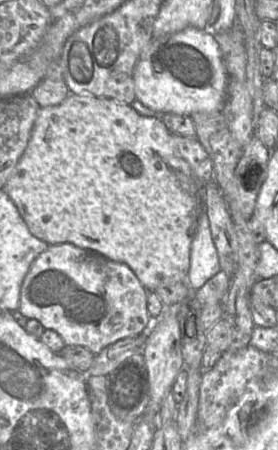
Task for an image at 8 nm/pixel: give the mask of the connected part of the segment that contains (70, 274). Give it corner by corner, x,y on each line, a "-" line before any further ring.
69,243
49,245
33,261
21,285
18,311
27,319
39,321
45,329
55,331
67,346
82,346
94,355
120,340
150,330
152,321
156,321
148,313
147,290
126,264

